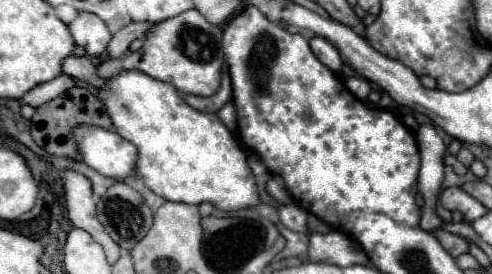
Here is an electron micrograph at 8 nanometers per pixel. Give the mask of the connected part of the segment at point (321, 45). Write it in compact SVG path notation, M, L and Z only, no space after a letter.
M315 37L315 39L311 39L311 41L309 41L309 45L311 45L311 51L315 53L315 57L317 57L323 65L327 65L327 67L329 67L331 71L335 71L335 73L339 73L339 71L341 71L343 61L341 61L341 57L339 57L337 49L335 49L327 39Z

